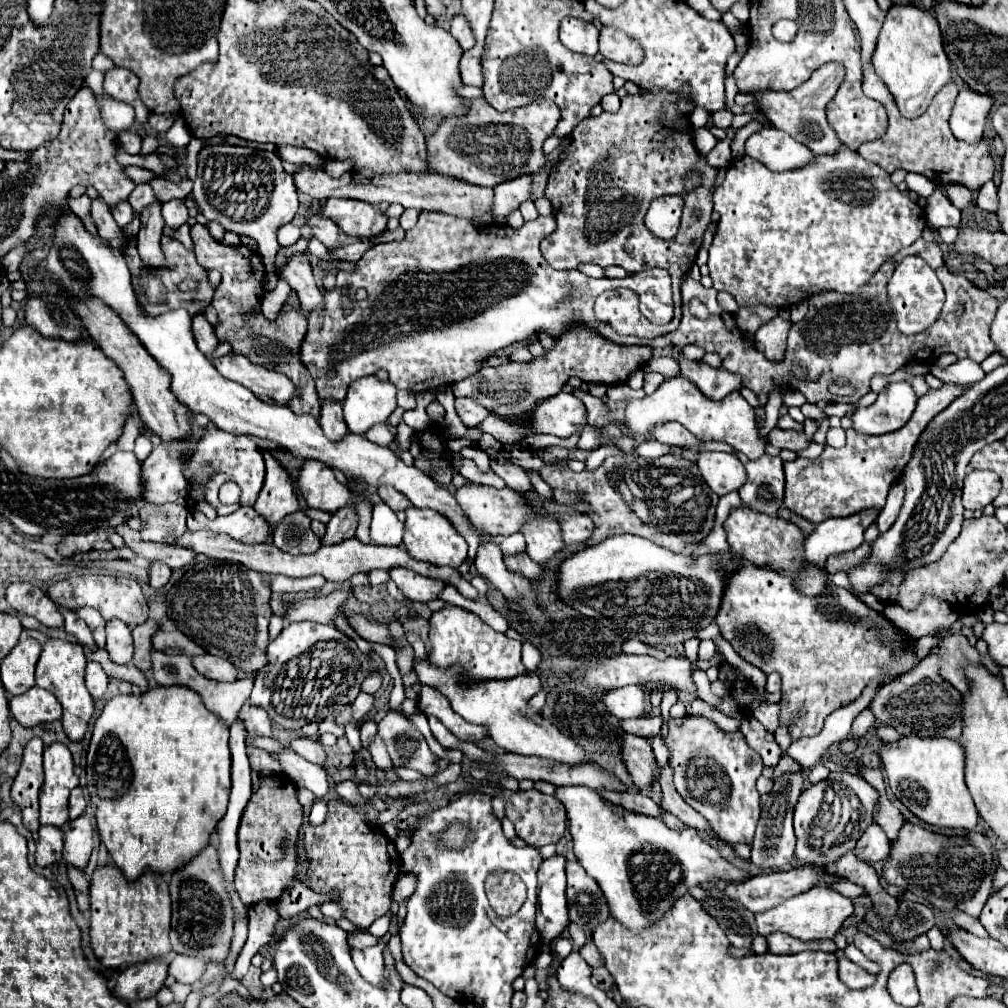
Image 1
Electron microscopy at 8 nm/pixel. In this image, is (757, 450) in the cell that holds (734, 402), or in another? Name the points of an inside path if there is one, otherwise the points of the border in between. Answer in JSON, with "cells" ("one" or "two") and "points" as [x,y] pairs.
{"cells":"one","points":[[743,426]]}

